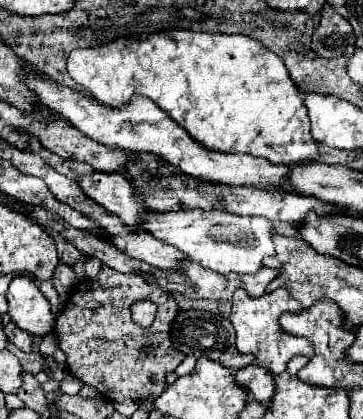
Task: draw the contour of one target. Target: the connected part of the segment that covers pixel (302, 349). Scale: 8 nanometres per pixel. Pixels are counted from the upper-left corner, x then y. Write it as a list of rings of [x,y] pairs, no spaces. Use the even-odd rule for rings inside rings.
[[[282,288],[268,292],[260,298],[248,298],[244,290],[234,292],[230,322],[236,330],[236,350],[240,354],[254,354],[256,364],[260,368],[266,368],[274,376],[284,372],[284,368],[292,356],[296,356],[296,354],[312,356],[312,346],[308,344],[308,340],[300,340],[296,336],[288,336],[286,332],[280,332],[278,318],[284,312],[300,312],[300,304],[292,296],[288,296],[288,292],[284,292]]]

